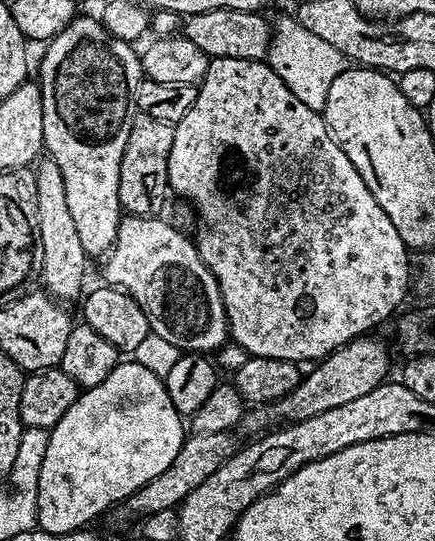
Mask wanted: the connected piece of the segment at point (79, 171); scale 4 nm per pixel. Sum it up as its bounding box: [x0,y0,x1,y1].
[35,16,142,255]

